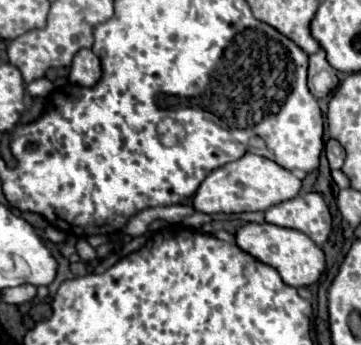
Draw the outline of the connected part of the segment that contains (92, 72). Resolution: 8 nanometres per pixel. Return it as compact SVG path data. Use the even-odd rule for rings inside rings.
M90 48L78 50L78 54L74 56L74 62L72 62L70 82L80 84L80 86L94 86L98 82L100 74L102 74L102 70L100 70L98 56Z

